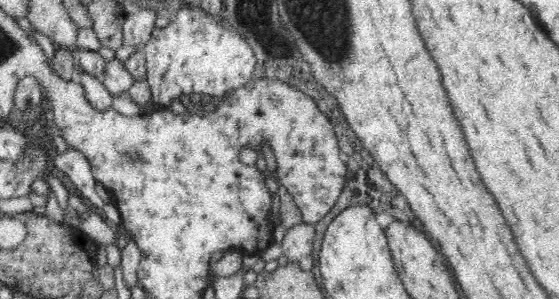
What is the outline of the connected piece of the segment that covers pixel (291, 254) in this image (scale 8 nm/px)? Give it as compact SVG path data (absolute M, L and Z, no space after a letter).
M298 223L286 230L282 240L283 255L288 260L298 262L311 256L314 243L314 225Z

